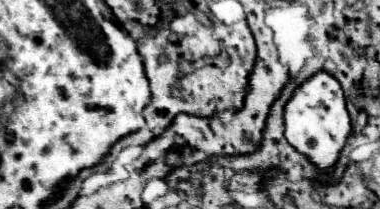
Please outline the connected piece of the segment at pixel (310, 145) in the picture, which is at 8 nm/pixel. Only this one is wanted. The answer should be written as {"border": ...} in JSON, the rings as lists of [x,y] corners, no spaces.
{"border":[[[321,71],[297,87],[295,95],[285,105],[285,137],[287,141],[317,167],[319,173],[329,175],[337,161],[347,137],[351,135],[351,117],[345,107],[345,95],[335,77]]]}

